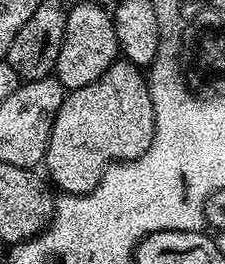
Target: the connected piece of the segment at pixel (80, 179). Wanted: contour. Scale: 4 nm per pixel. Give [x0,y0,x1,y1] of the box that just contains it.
[46,60,154,194]

